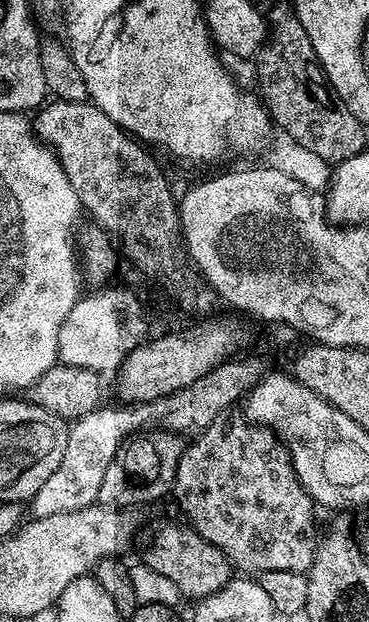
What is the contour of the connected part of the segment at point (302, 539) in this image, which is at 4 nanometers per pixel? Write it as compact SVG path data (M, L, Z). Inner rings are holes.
M241 420L226 428L210 426L196 437L198 440L194 444L186 447L185 453L179 457L179 466L171 485L172 495L177 495L177 504L185 511L190 521L185 520L191 528L218 547L234 569L242 568L245 574L273 570L308 573L313 565L319 536L313 525L314 500L300 484L292 458L280 437L262 424Z

